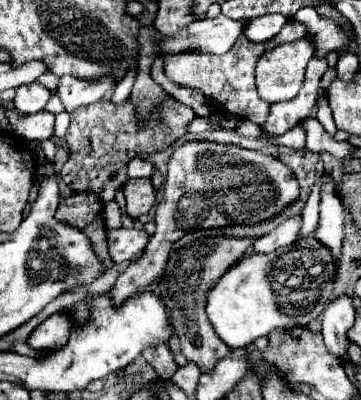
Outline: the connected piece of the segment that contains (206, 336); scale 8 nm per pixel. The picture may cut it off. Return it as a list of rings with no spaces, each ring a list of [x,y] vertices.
[[[214,236],[204,242],[194,242],[180,250],[174,250],[164,268],[162,280],[156,292],[162,296],[170,314],[174,316],[174,328],[178,332],[182,354],[188,362],[194,362],[202,372],[212,372],[214,366],[230,356],[230,348],[218,338],[210,320],[204,312],[206,290],[244,254],[250,254],[256,238],[234,238],[234,236]]]

